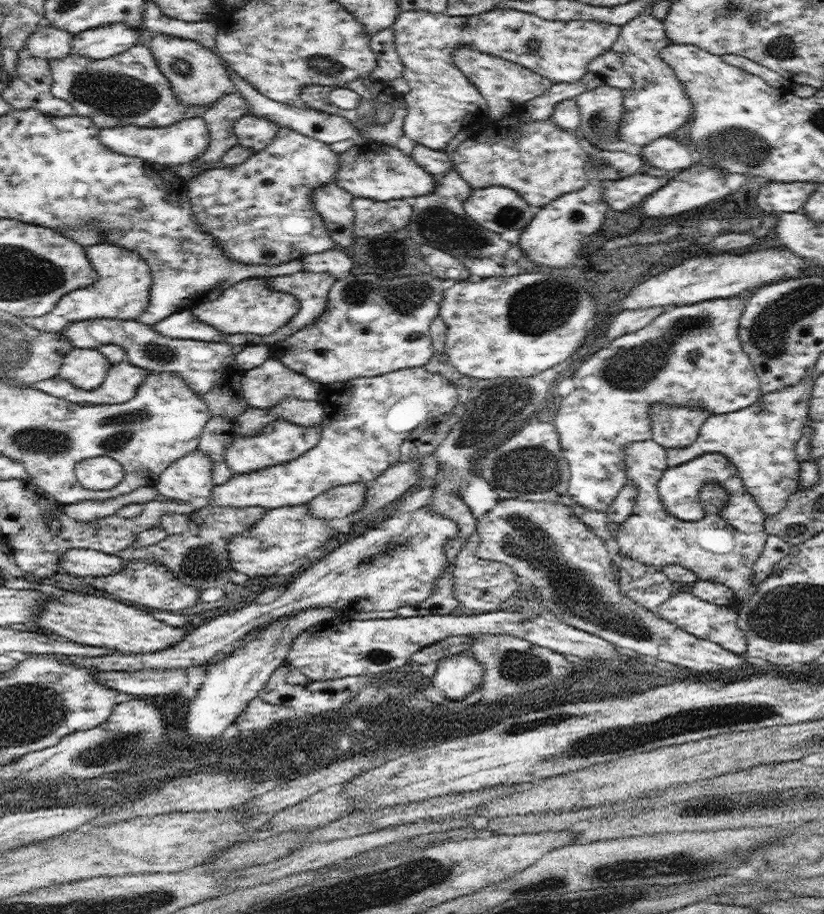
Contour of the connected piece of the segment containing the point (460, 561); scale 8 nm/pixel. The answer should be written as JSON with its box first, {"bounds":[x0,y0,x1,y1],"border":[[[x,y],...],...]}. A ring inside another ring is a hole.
{"bounds":[453,531,520,615],"border":[[[474,531],[464,541],[455,560],[455,567],[453,568],[455,574],[454,594],[460,601],[461,613],[477,615],[494,611],[499,604],[502,604],[508,598],[517,597],[519,594],[520,586],[515,579],[517,575],[511,566],[495,560],[480,558],[476,554],[476,548],[478,548],[480,541],[480,535],[477,531]]]}

